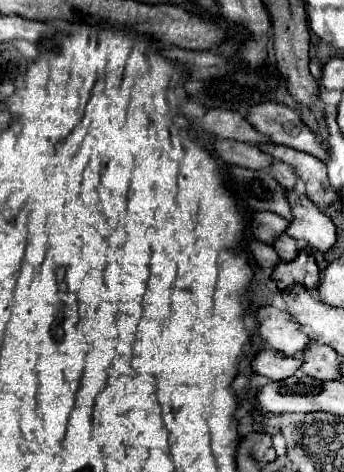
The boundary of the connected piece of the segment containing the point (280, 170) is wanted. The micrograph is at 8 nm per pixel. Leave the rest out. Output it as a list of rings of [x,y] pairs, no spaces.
[[[274,161],[274,163],[270,165],[270,171],[272,171],[272,177],[274,177],[282,187],[288,187],[288,189],[294,187],[296,175],[292,175],[292,167],[288,167],[286,163]]]

